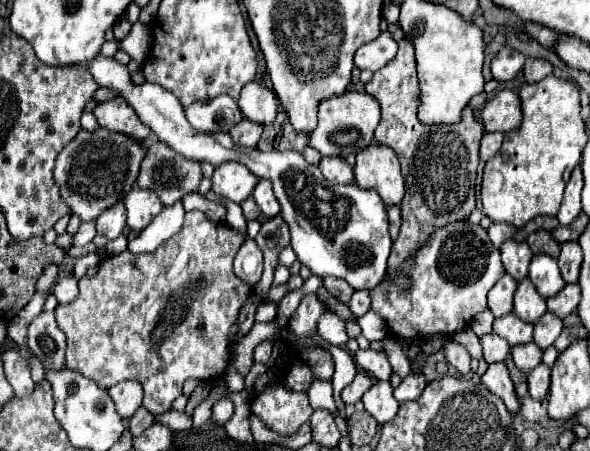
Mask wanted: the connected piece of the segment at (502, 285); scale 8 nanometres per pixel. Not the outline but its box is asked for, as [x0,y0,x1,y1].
[489,274,517,316]

